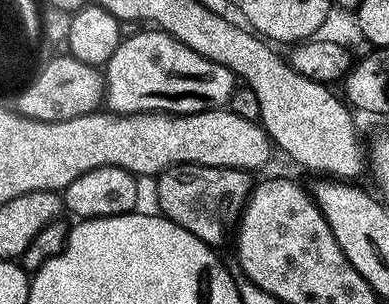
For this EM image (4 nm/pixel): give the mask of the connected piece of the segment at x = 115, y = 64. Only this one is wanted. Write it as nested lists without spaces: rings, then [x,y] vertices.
[[[139,29],[136,35],[129,34],[117,45],[116,52],[109,57],[105,64],[105,107],[106,110],[117,115],[136,115],[137,113],[149,113],[150,111],[162,111],[165,115],[188,115],[189,113],[201,113],[202,111],[218,111],[226,108],[231,102],[231,94],[234,93],[237,86],[237,76],[234,75],[228,67],[221,65],[217,61],[209,61],[209,57],[201,57],[201,53],[197,53],[193,49],[189,49],[189,45],[185,45],[181,41],[174,39],[168,31],[160,31],[158,29]]]

